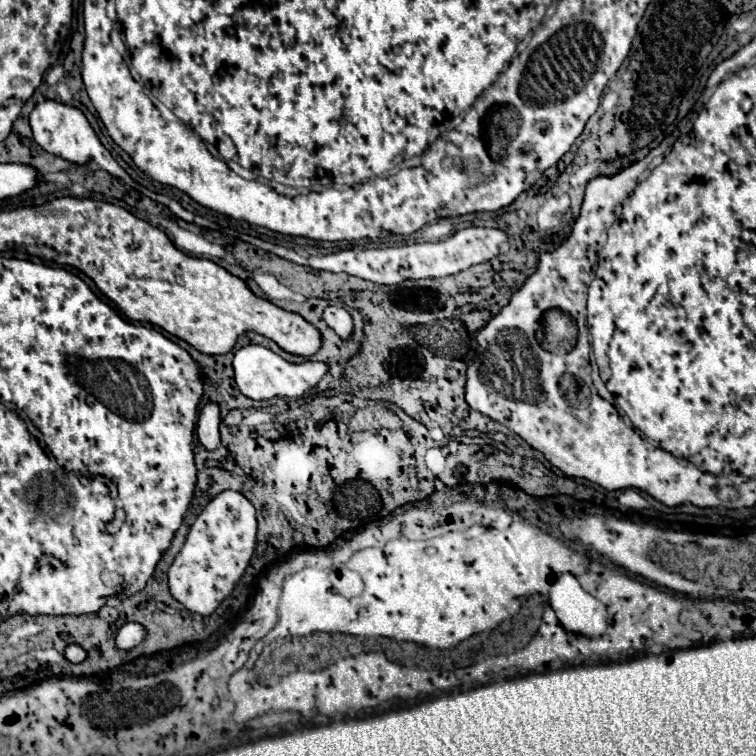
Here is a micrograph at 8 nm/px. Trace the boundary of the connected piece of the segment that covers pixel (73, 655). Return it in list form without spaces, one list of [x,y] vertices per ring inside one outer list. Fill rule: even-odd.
[[[68,644],[68,646],[66,646],[64,656],[66,656],[70,662],[78,664],[78,662],[84,662],[84,660],[86,660],[88,652],[86,652],[86,650],[84,650],[80,644]]]

